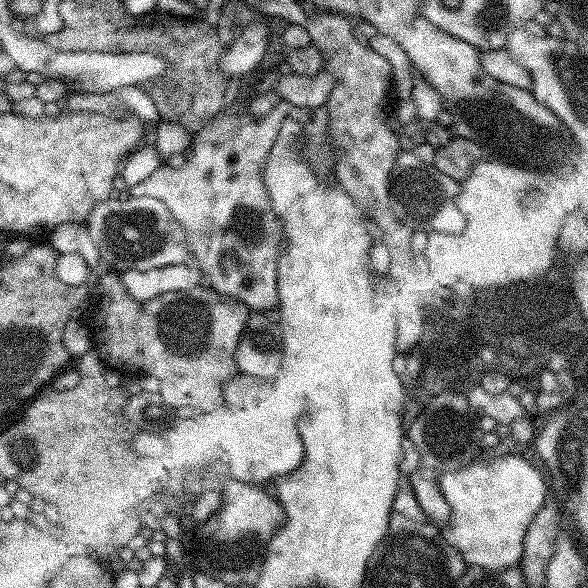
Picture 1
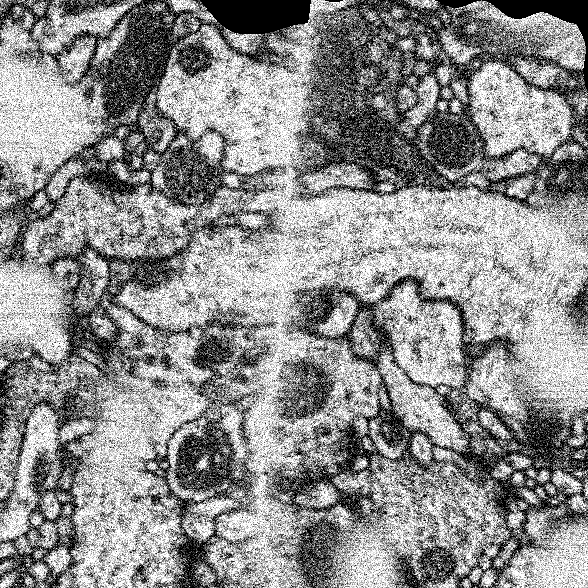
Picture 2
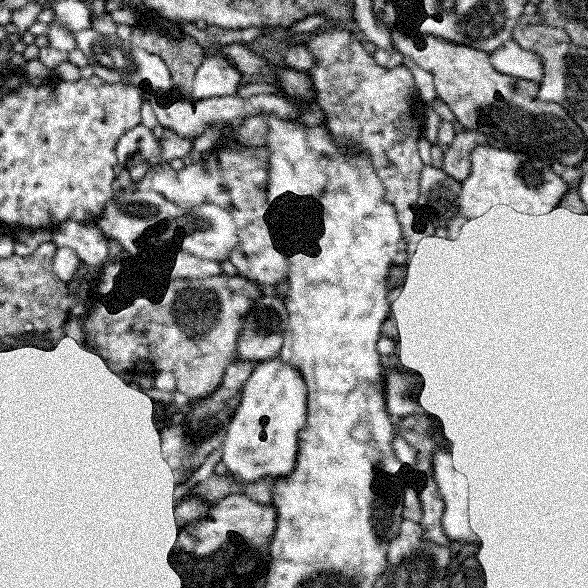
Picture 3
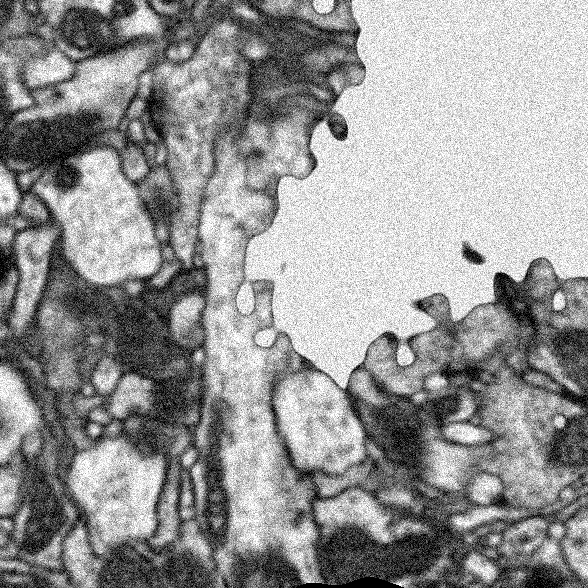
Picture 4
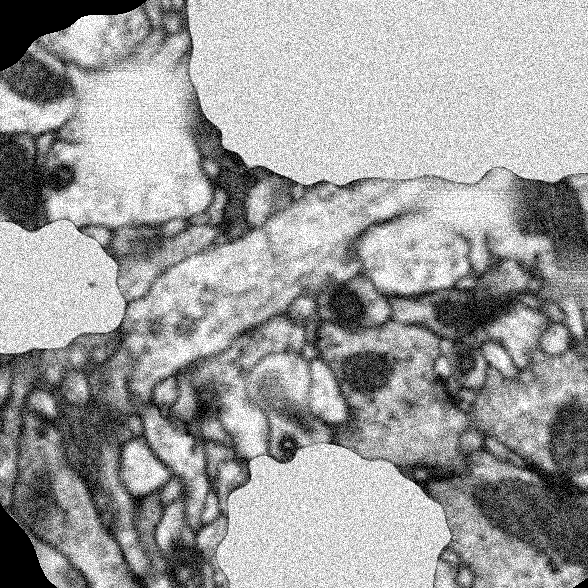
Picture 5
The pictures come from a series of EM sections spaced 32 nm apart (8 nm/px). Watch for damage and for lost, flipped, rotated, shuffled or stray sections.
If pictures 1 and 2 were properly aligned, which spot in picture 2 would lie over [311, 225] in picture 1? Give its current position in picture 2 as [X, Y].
[217, 289]

